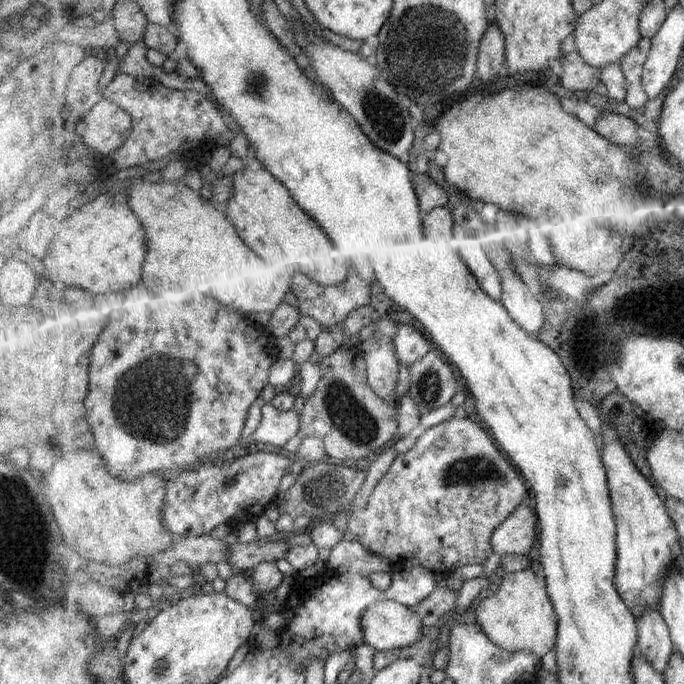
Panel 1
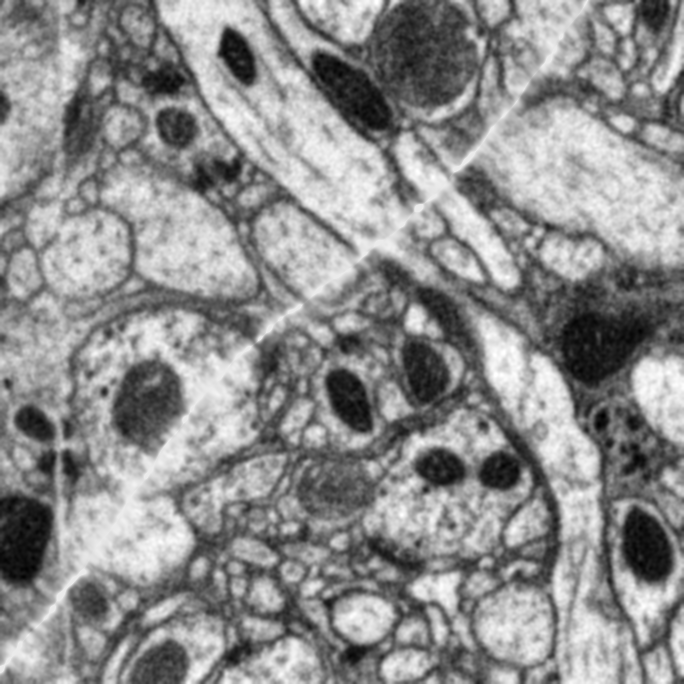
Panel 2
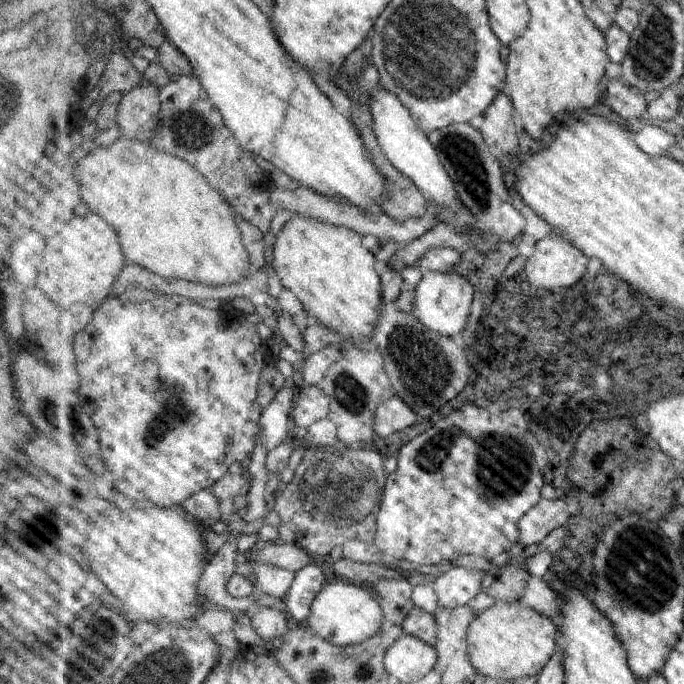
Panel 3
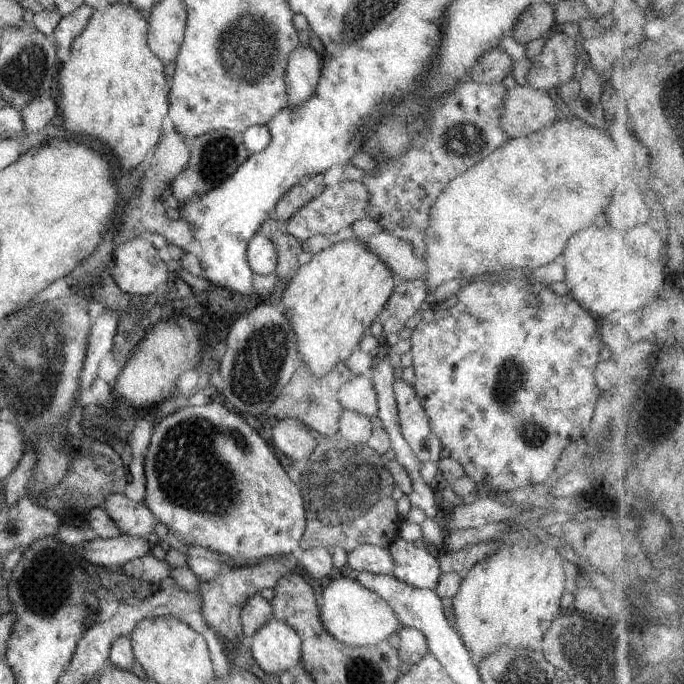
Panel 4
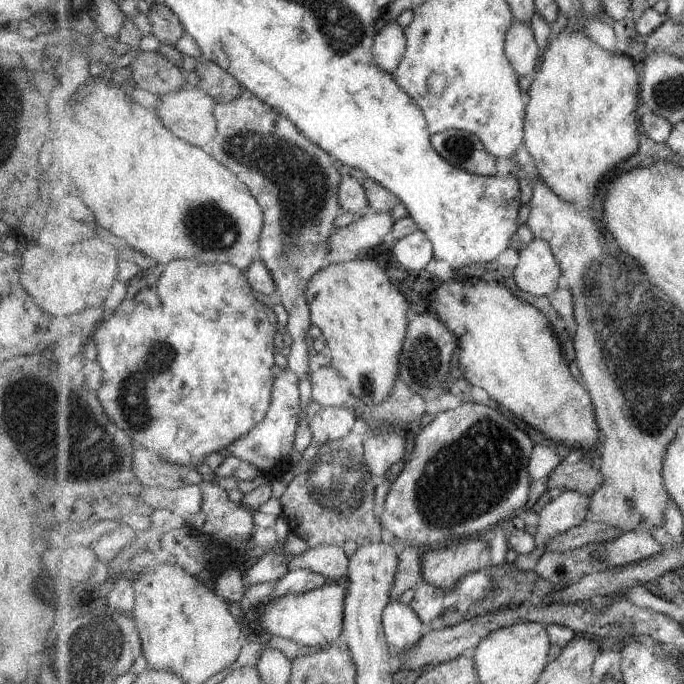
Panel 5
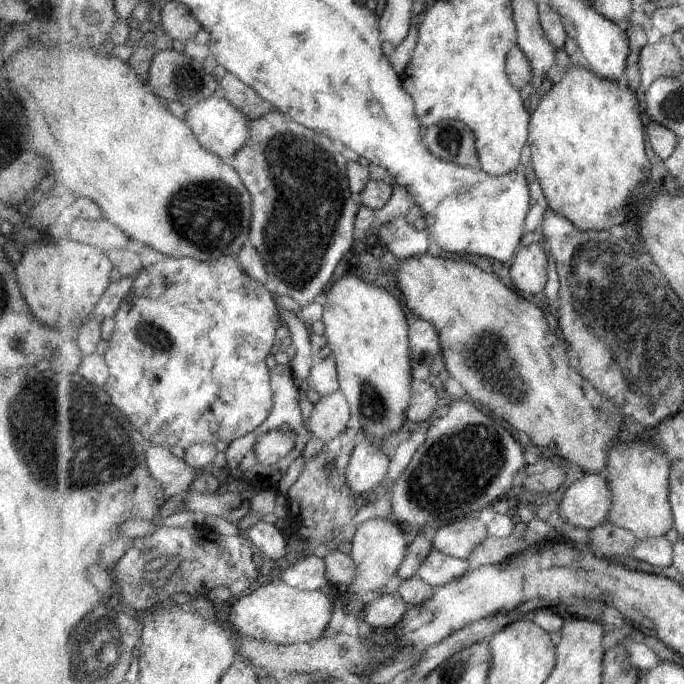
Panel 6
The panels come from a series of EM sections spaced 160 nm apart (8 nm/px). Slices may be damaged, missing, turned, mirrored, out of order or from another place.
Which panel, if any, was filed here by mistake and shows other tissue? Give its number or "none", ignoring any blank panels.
none

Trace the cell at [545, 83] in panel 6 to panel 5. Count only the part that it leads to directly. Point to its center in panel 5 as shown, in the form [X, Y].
[524, 4]

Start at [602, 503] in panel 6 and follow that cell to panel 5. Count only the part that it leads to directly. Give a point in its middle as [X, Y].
[569, 510]

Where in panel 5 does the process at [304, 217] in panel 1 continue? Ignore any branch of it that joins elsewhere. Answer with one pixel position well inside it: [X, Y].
[365, 320]

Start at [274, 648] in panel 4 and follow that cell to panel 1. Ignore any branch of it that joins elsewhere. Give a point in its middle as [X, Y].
[398, 681]

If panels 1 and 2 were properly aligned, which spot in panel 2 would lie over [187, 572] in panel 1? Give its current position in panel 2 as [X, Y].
[184, 570]

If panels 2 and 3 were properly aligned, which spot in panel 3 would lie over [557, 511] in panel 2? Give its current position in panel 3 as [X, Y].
[554, 515]

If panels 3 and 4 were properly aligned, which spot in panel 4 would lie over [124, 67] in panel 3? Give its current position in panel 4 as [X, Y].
[559, 67]

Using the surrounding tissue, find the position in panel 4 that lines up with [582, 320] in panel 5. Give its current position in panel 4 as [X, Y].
[101, 320]

